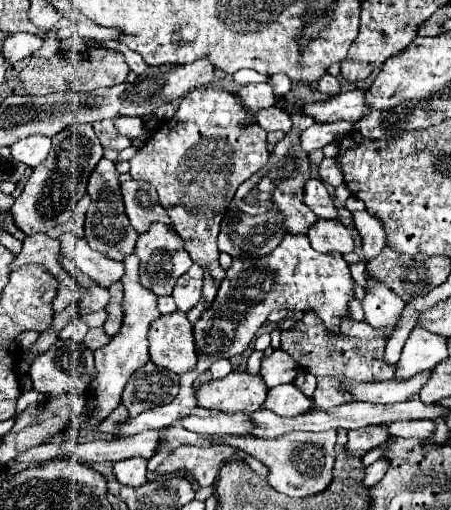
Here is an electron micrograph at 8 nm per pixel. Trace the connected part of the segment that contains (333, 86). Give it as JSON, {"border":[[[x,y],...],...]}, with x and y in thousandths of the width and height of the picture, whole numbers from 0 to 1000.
{"border":[[[721,145],[721,149],[716,149],[707,161],[703,161],[703,176],[707,176],[712,184],[743,188],[743,184],[752,184],[756,169],[752,169],[752,161],[747,161],[747,153],[743,153],[743,149],[734,149],[734,145]]]}

